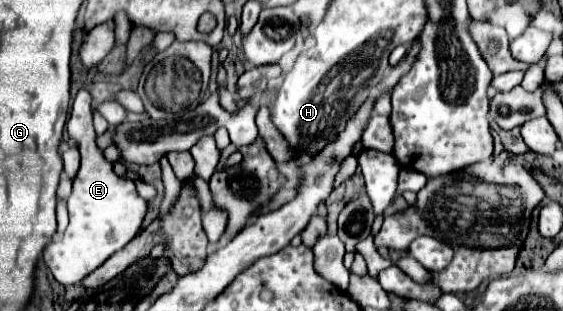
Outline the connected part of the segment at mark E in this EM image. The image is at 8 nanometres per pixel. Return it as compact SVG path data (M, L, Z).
M81 89L73 101L67 121L67 133L77 139L81 151L81 167L73 181L73 193L67 199L69 225L61 239L49 243L43 251L43 261L61 285L75 285L99 265L103 265L113 253L123 249L141 229L147 213L147 201L139 197L135 181L115 175L113 163L105 161L101 149L95 145L91 95Z

